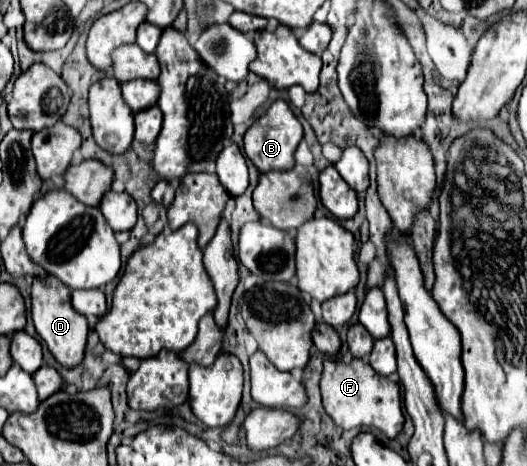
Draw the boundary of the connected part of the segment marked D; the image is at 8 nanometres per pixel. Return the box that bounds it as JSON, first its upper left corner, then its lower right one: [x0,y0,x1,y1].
[31,277,87,369]

